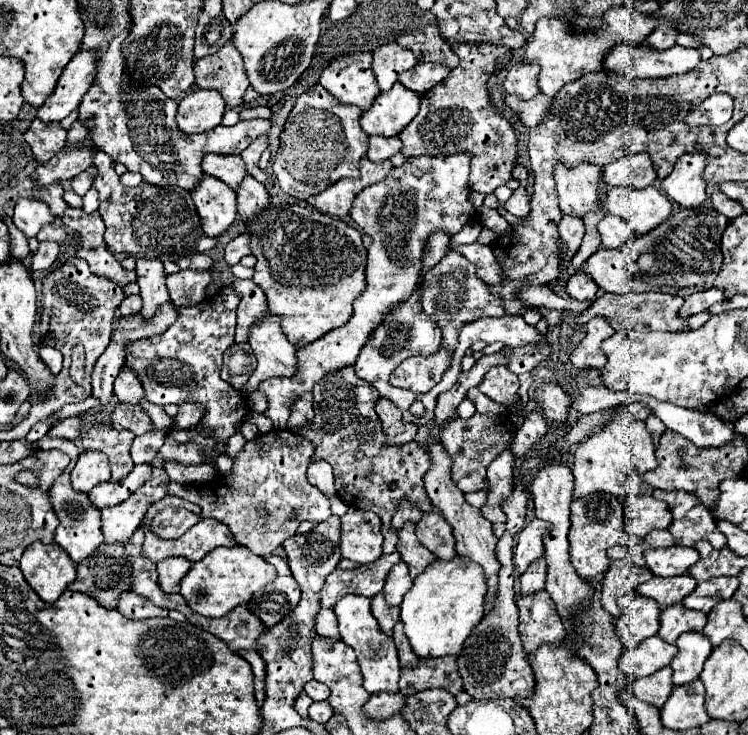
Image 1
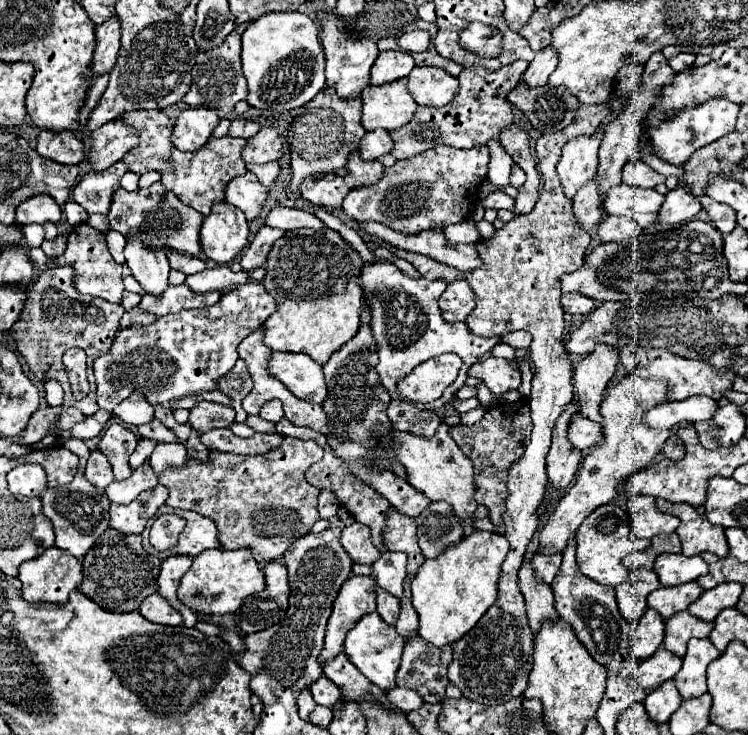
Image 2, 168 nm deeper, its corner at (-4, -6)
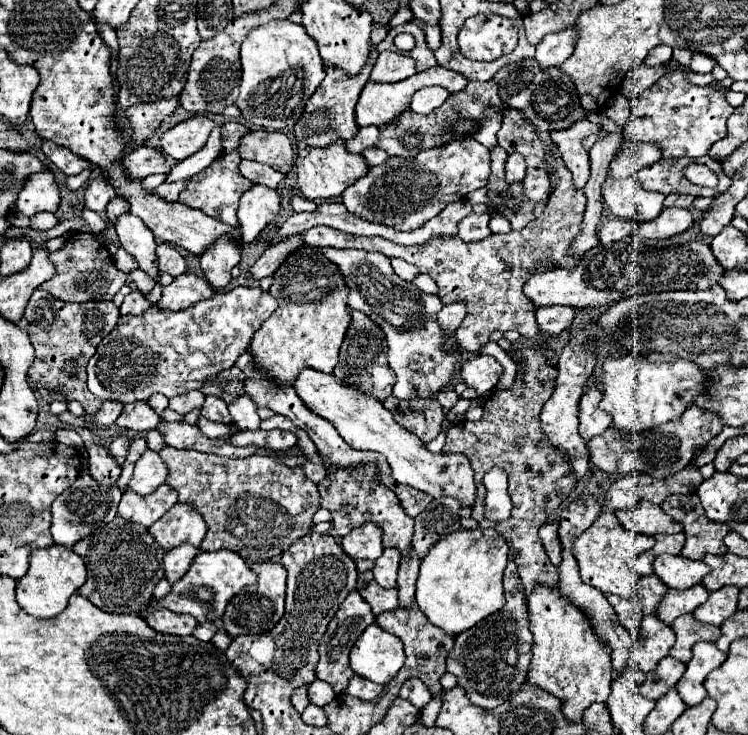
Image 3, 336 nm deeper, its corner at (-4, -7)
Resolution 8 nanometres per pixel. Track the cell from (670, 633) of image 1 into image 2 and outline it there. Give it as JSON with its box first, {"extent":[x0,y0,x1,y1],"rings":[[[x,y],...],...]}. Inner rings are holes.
{"extent":[663,610,713,656],"rings":[[[685,610],[685,612],[679,612],[667,620],[663,646],[677,656],[685,656],[687,642],[691,638],[707,638],[711,630],[713,630],[713,622],[695,618]]]}

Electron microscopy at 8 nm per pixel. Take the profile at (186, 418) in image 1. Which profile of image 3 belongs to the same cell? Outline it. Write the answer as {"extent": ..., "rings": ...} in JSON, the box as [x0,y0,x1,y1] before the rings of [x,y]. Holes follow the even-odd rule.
{"extent":[201,395,231,423],"rings":[[[207,395],[205,403],[201,407],[201,415],[207,417],[209,421],[217,421],[217,423],[231,423],[231,415],[227,411],[227,403],[217,397],[217,395]]]}

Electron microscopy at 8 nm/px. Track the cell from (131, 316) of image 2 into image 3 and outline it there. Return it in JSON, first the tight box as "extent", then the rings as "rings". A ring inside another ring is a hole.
{"extent":[119,289,151,315],"rings":[[[133,289],[125,297],[125,301],[123,301],[123,305],[119,309],[121,309],[121,315],[143,315],[145,309],[149,309],[149,307],[151,307],[151,303],[143,297],[143,293]]]}

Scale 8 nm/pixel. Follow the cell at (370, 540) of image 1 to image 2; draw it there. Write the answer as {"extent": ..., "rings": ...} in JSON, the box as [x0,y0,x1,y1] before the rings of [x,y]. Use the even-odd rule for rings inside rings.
{"extent":[341,522,381,564],"rings":[[[353,522],[343,528],[341,544],[347,550],[347,554],[351,556],[351,560],[359,562],[359,564],[375,564],[375,560],[379,560],[379,556],[381,556],[381,552],[373,544],[369,526],[365,526],[361,522]]]}

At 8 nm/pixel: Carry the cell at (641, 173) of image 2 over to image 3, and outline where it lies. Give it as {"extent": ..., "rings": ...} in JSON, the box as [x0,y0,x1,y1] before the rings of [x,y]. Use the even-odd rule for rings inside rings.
{"extent":[639,159,731,197],"rings":[[[661,159],[655,165],[649,165],[647,169],[639,171],[639,179],[645,189],[659,191],[659,193],[687,193],[695,197],[717,197],[719,193],[725,193],[731,185],[731,179],[725,177],[721,171],[721,163],[715,161],[715,175],[719,177],[719,185],[715,189],[693,185],[689,179],[685,179],[683,169],[691,163],[691,159]]]}

